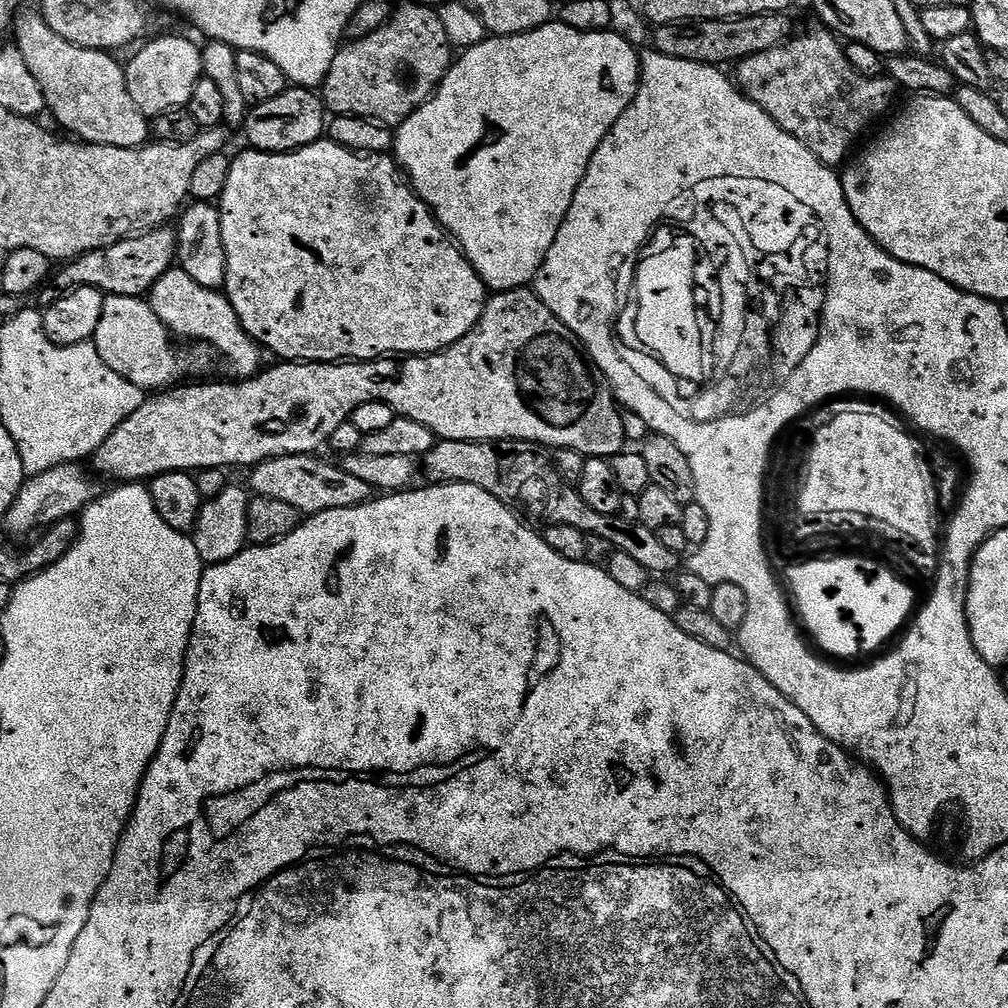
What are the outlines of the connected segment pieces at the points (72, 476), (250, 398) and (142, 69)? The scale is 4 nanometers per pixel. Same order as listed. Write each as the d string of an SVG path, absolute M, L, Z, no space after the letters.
M79 463L63 464L37 476L27 477L24 485L20 487L18 498L12 503L8 513L2 517L5 530L12 536L24 536L27 532L35 533L54 522L83 513L84 509L96 499L98 489L91 480L93 477L80 468L83 467Z
M531 287L495 293L485 303L480 321L461 340L454 342L449 348L443 348L441 352L430 352L427 356L381 358L367 362L337 362L334 364L276 362L273 368L267 368L265 367L254 376L240 378L232 382L236 384L188 384L189 382L184 382L179 386L149 395L142 402L142 406L138 406L138 410L134 410L134 414L130 414L130 418L126 418L126 422L122 422L122 426L118 426L118 430L114 430L114 434L110 434L110 438L106 438L106 442L102 442L102 446L98 446L98 450L92 453L90 465L92 464L93 469L91 468L91 471L93 473L101 472L102 475L116 480L112 482L148 482L154 476L161 476L163 472L195 473L196 468L236 468L239 464L255 466L264 460L273 460L279 456L316 454L319 453L319 448L323 449L327 445L330 434L334 434L334 430L338 430L338 426L345 424L352 412L358 410L358 406L362 406L366 402L382 402L386 406L390 406L390 410L394 410L397 416L410 418L410 422L419 422L422 426L426 426L426 430L430 430L442 440L527 440L530 444L543 446L545 449L549 448L548 450L558 448L578 450L578 454L582 454L586 458L589 456L611 458L619 452L625 451L626 448L622 418L620 417L621 409L617 405L611 388L607 383L602 382L600 373L596 371L596 365L588 359L584 343L538 299Z
M160 36L145 48L139 48L135 49L136 57L127 61L124 73L134 106L138 106L138 110L142 110L142 114L149 118L187 106L190 94L194 94L194 86L198 86L204 75L201 45L184 36Z

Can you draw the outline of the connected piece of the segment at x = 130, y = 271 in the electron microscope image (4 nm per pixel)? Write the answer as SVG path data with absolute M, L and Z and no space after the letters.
M161 226L150 232L142 232L127 240L119 240L108 248L99 248L77 256L63 265L60 273L57 271L56 288L45 287L39 293L41 305L53 304L59 296L73 288L98 288L109 296L139 296L151 293L152 285L173 267L176 260L176 230L172 226Z

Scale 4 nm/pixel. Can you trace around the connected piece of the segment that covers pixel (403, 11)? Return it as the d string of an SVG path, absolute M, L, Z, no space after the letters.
M408 2L401 8L399 5L382 30L374 30L370 38L345 43L337 51L322 85L324 107L332 116L357 116L376 124L399 126L430 99L453 63L454 49L450 38L446 38L439 11L414 2Z

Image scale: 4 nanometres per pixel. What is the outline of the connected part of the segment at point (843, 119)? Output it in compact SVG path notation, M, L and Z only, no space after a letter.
M823 26L815 27L801 36L800 33L793 35L788 43L774 50L766 50L739 61L734 68L734 83L746 98L750 98L750 102L762 106L762 110L774 118L779 128L798 138L798 142L802 142L802 146L806 146L806 150L810 150L810 154L818 157L823 164L843 165L849 159L848 151L855 146L856 139L891 106L892 99L898 95L898 89L887 75L864 76L854 70L846 58L845 45L838 39L837 33Z

